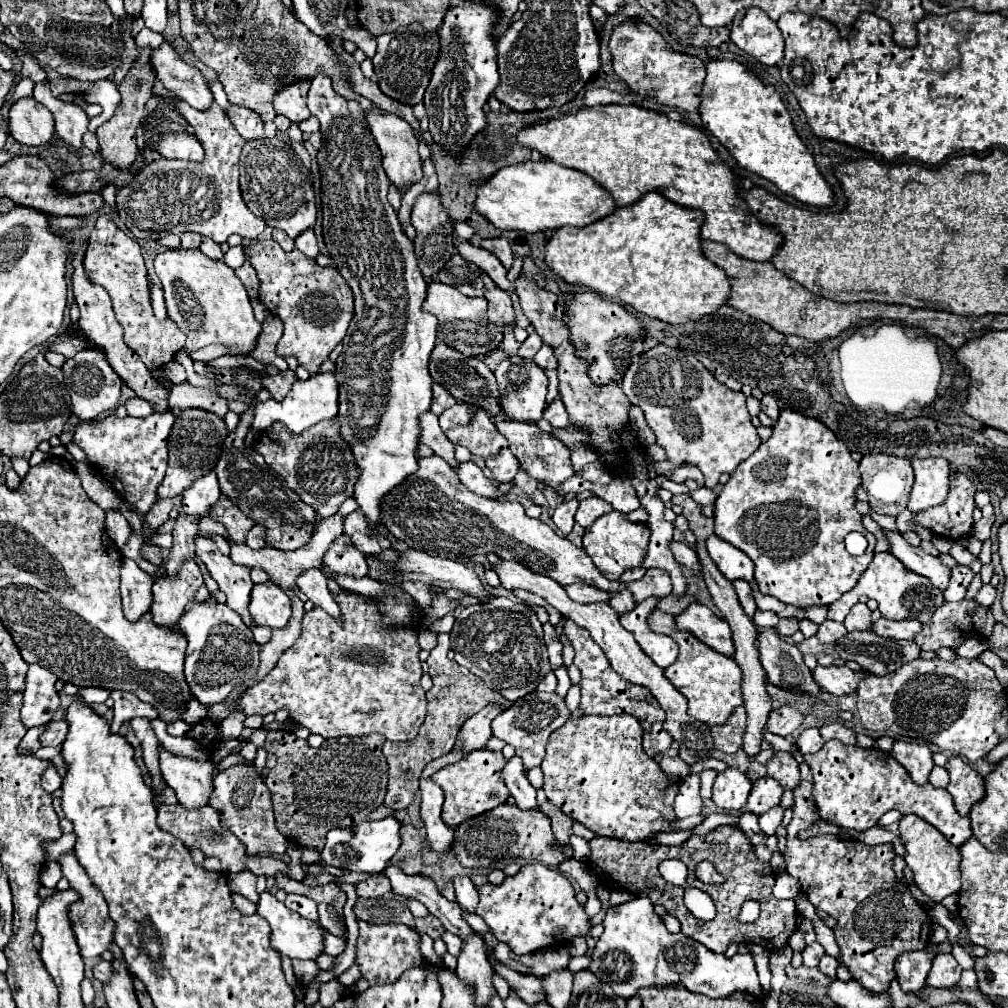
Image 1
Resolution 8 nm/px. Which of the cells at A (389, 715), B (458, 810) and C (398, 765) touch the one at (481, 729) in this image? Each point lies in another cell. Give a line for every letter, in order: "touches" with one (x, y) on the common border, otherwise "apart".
A: apart
B: touches (477, 749)
C: touches (472, 715)

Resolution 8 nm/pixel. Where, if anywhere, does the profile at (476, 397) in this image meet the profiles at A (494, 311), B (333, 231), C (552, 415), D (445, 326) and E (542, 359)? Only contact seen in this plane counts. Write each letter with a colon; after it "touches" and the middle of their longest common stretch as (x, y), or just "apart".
A: apart
B: touches (428, 362)
C: apart
D: touches (457, 350)
E: apart

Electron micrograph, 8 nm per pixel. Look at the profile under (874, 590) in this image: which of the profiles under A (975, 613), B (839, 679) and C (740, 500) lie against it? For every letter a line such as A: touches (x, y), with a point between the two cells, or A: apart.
A: touches (933, 613)
B: apart
C: touches (857, 582)

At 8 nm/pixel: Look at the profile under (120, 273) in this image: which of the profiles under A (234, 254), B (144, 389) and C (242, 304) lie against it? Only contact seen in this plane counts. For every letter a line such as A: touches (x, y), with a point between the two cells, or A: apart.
A: apart
B: touches (115, 314)
C: touches (179, 329)

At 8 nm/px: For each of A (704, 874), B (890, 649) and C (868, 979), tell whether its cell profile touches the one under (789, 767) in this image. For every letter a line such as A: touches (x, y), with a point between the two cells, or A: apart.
A: apart
B: apart
C: touches (800, 777)

